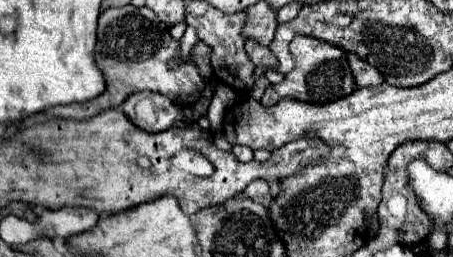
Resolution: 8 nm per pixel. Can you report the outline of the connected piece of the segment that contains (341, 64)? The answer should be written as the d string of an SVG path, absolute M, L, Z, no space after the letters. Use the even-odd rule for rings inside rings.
M299 35L291 41L291 53L295 59L295 69L291 73L287 73L281 83L271 85L265 91L265 95L261 99L261 103L265 107L271 107L271 105L279 103L281 99L297 99L297 101L321 105L321 103L337 101L337 99L355 91L355 77L351 73L347 53L341 47L331 45L327 41L321 41L317 37Z

